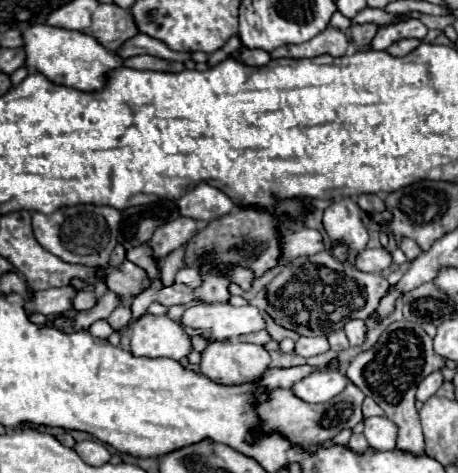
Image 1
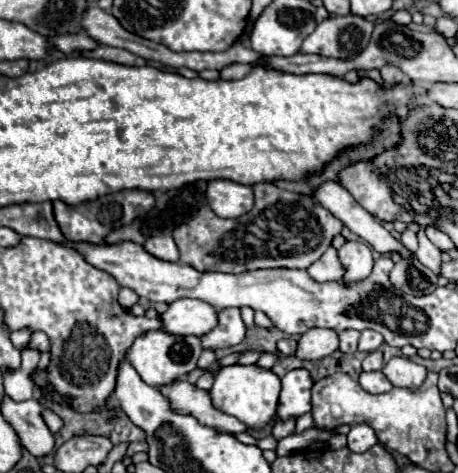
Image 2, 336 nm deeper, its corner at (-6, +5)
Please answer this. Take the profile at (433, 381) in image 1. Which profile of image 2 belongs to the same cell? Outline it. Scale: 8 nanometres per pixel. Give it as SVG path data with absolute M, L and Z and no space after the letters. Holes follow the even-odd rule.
M392 357L382 373L390 379L390 383L394 387L406 387L406 389L418 389L426 375L428 375L428 369L416 361L410 361L406 357Z

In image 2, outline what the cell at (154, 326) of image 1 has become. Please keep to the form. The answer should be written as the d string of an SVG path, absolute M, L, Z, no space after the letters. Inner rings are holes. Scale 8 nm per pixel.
M148 331L148 333L136 337L136 341L128 349L126 357L128 357L130 365L138 371L142 381L146 381L148 385L154 385L154 387L162 387L162 385L172 383L174 379L194 371L196 361L202 351L204 351L204 347L200 343L200 337L196 337L196 335L182 337L182 335L172 335L168 331Z

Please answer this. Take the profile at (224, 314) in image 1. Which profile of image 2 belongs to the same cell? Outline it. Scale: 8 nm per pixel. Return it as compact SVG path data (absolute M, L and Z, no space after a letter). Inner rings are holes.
M178 299L168 305L168 311L160 315L164 331L174 335L206 335L216 327L218 313L210 303L200 299Z

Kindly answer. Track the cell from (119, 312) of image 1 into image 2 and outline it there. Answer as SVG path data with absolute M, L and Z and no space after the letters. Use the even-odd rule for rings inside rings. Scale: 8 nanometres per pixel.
M120 289L120 295L118 295L118 303L124 307L124 309L132 309L136 303L140 301L140 297L132 291L132 289Z

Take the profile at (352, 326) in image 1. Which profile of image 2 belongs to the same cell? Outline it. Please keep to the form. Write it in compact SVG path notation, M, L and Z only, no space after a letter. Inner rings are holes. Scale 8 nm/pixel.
M366 329L362 335L360 335L360 345L358 345L358 351L376 351L380 345L384 343L384 337L372 329Z

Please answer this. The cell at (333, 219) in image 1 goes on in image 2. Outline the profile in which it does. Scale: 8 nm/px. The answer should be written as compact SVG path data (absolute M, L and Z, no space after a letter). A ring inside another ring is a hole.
M346 241L340 249L338 249L338 257L342 261L342 265L346 267L346 275L344 281L356 283L362 281L370 275L372 271L372 251L366 243L360 241Z

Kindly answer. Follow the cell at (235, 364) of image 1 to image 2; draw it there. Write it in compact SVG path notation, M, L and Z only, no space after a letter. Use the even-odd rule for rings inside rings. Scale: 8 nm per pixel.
M228 365L214 373L214 385L210 389L212 403L228 413L244 421L250 429L260 429L276 415L278 395L280 395L280 377L270 369L262 369L258 365Z

